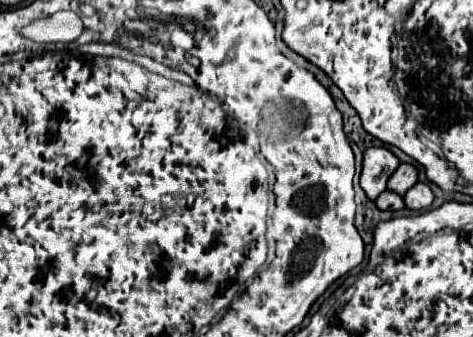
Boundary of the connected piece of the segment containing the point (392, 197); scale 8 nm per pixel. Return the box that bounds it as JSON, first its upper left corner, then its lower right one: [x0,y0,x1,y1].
[376,189,404,209]

